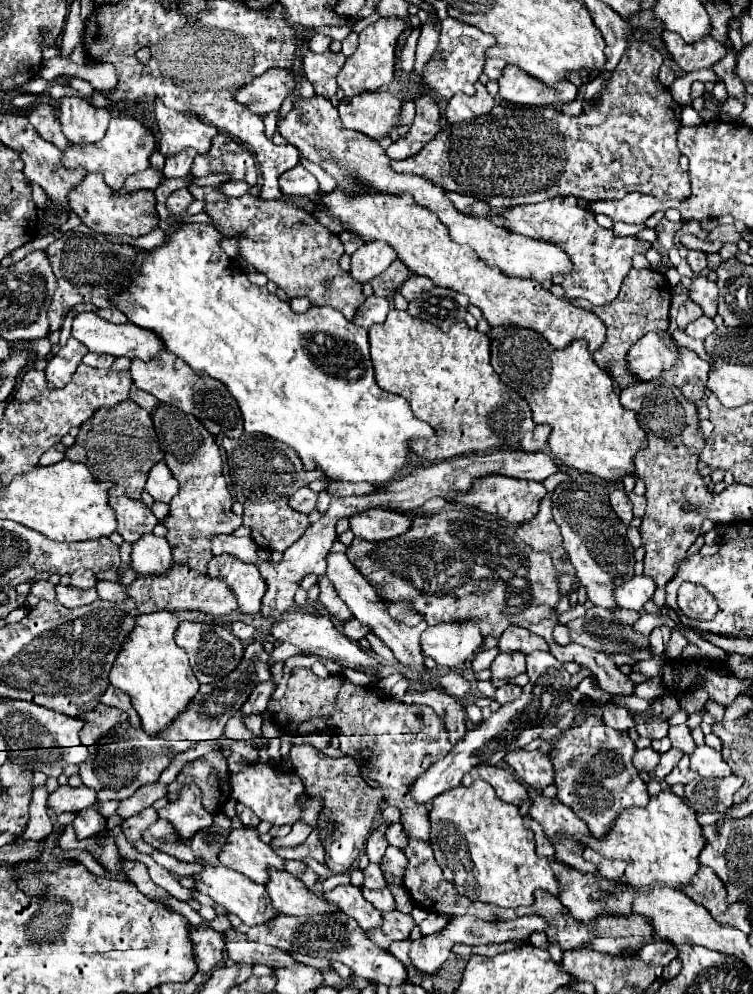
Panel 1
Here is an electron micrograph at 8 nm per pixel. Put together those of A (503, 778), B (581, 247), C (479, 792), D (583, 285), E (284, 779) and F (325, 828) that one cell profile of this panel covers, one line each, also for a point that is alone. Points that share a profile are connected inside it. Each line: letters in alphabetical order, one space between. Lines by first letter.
A
B D
C
E
F

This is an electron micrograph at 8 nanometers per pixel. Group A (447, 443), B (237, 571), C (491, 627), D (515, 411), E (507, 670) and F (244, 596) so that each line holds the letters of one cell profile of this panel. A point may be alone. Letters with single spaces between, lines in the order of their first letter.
A D
B F
C
E

